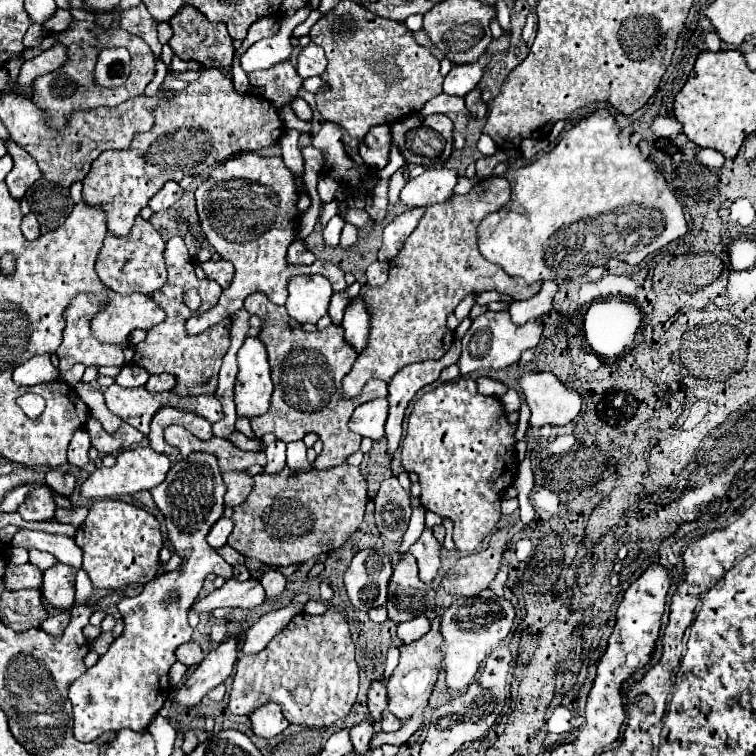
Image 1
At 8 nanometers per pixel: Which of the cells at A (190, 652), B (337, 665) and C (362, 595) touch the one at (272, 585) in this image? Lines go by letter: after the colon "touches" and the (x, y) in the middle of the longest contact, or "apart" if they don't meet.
A: apart
B: apart
C: apart

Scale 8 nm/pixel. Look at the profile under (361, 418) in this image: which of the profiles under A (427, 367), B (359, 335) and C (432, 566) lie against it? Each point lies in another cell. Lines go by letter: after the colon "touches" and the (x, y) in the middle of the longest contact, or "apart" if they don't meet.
A: touches (386, 417)
B: apart
C: apart

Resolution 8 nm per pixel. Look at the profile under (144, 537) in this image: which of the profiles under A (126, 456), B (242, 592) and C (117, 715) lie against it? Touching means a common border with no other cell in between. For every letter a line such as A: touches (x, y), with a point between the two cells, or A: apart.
A: touches (102, 498)
B: apart
C: touches (151, 579)

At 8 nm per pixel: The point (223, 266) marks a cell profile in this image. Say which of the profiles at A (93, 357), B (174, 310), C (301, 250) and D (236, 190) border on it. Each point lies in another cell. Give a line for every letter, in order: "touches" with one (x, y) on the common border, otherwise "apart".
A: apart
B: touches (215, 282)
C: apart
D: touches (234, 272)

